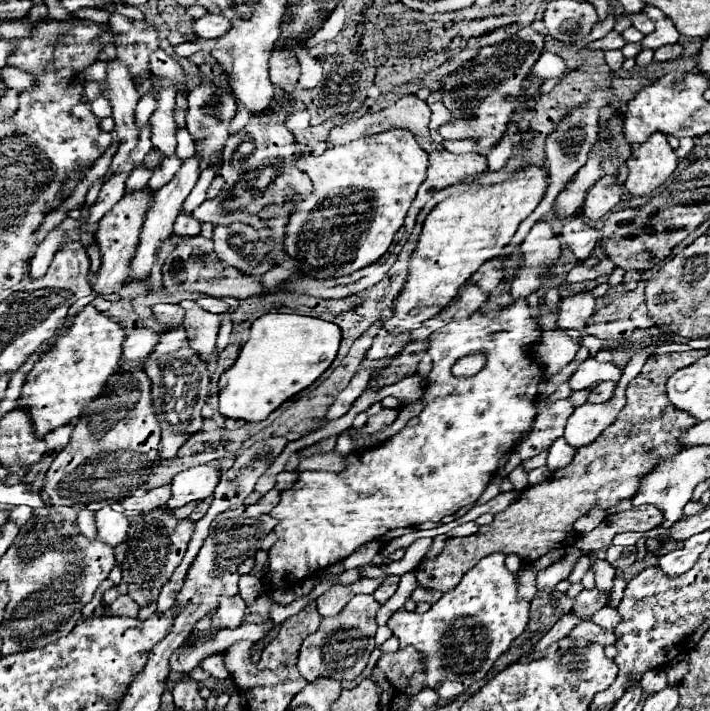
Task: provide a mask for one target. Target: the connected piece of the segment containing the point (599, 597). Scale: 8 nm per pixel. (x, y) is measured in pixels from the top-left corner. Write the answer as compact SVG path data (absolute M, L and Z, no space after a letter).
M583 589L583 591L575 597L575 609L573 609L571 613L581 615L583 619L591 619L593 613L599 611L599 609L605 605L605 601L607 601L605 593L597 591L597 589L593 589L593 591Z

